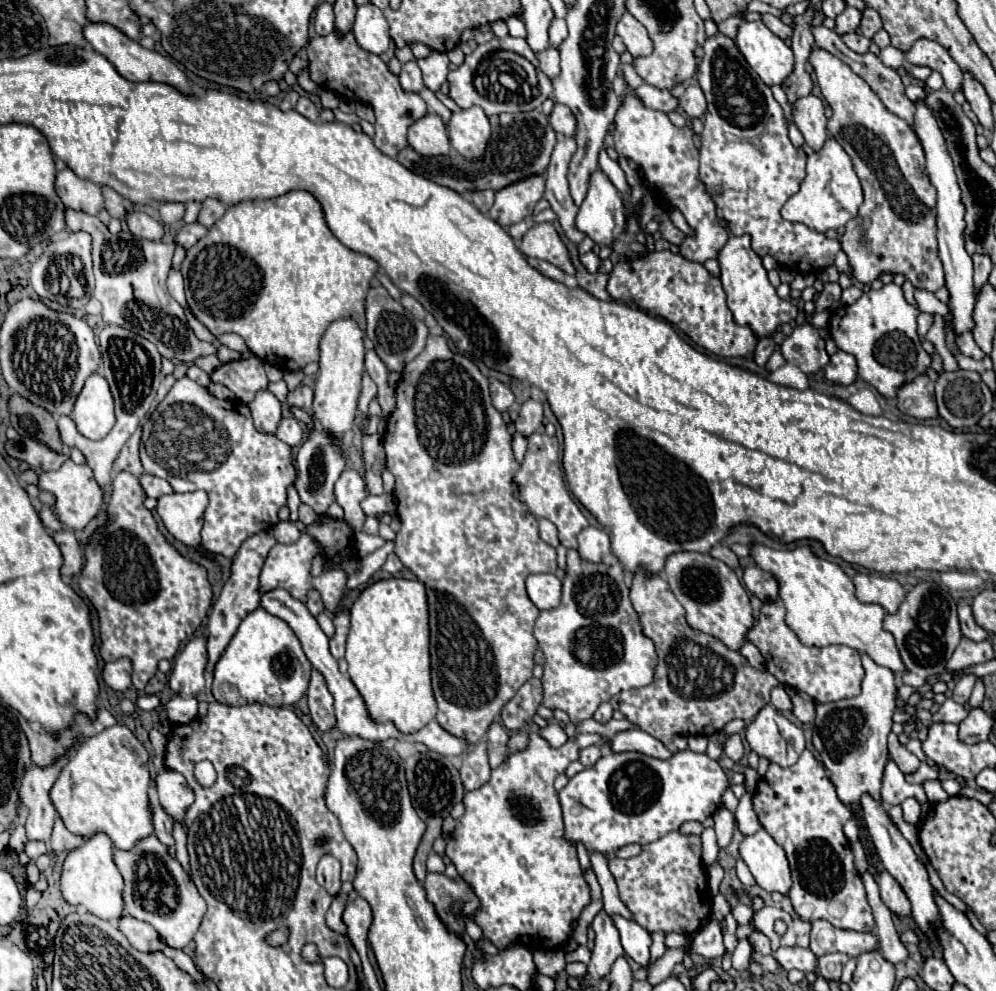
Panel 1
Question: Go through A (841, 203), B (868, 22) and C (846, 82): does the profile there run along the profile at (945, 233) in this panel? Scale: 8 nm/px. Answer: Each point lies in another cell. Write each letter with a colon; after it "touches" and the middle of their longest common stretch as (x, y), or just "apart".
A: apart
B: apart
C: touches (935, 201)

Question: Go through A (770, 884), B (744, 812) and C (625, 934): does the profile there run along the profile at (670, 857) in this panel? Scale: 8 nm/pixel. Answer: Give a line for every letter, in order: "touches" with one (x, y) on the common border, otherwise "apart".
A: apart
B: apart
C: touches (642, 926)

